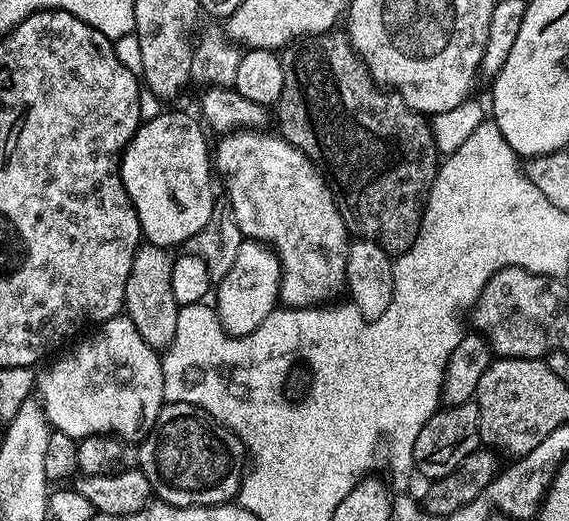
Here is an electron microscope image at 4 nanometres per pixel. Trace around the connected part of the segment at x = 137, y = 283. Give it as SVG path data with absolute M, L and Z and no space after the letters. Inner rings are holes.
M149 243L139 244L126 284L125 316L136 323L144 343L159 351L166 350L176 335L176 319L180 307L176 303L176 295L172 295L173 262L174 257L169 248Z

